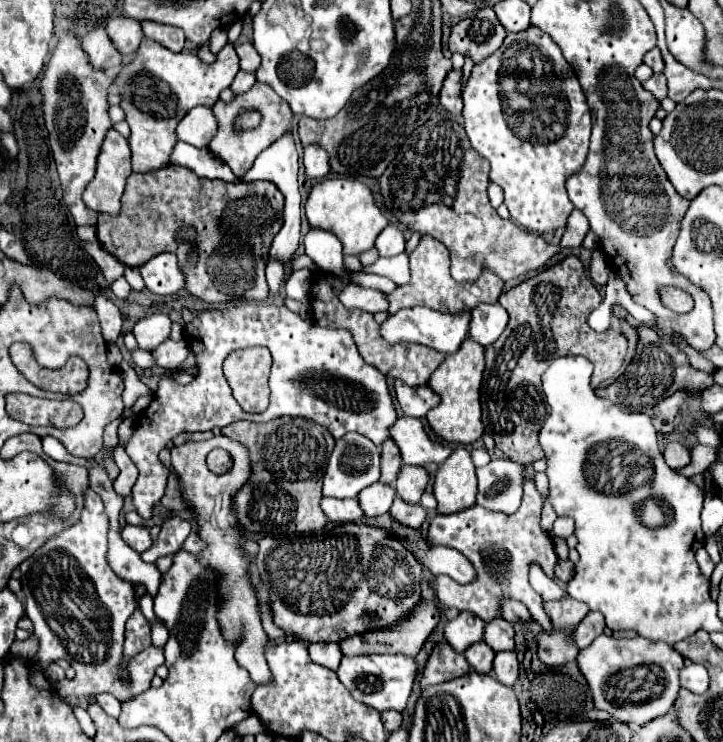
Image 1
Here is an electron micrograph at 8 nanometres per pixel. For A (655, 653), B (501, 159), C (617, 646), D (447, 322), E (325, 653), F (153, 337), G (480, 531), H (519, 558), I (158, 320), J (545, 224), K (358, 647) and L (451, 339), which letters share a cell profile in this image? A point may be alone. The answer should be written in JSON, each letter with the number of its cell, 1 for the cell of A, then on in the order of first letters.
{"A":1,"B":2,"C":1,"D":3,"E":4,"F":5,"G":6,"H":6,"I":5,"J":2,"K":7,"L":3}

